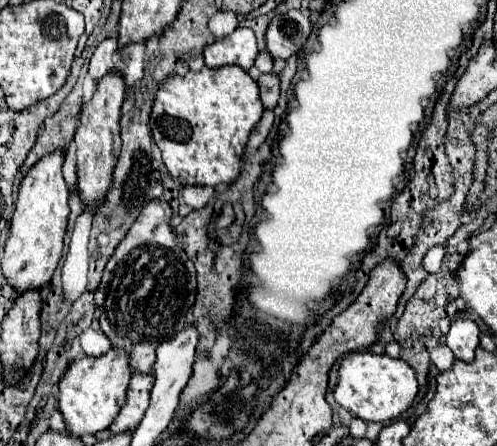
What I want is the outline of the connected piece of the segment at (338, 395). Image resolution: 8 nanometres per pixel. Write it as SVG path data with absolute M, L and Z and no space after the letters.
M362 351L348 353L340 363L334 399L338 405L348 409L354 417L362 421L394 421L414 403L416 395L418 395L416 373L402 359Z

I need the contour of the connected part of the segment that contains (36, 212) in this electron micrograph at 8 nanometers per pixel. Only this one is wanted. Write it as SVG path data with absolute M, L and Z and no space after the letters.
M52 151L52 155L44 155L44 159L40 159L40 163L36 163L20 183L16 211L2 257L2 271L18 293L40 289L42 285L50 283L52 273L62 257L66 223L70 215L70 187L62 177L62 165L64 151Z

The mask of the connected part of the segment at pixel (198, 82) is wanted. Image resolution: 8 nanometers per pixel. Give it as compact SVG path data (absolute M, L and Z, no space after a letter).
M238 27L232 35L204 49L206 67L202 71L188 71L182 77L172 75L162 81L154 99L150 129L170 177L180 185L218 187L232 183L240 175L242 149L246 149L248 135L264 113L258 83L246 73L256 55L254 31Z

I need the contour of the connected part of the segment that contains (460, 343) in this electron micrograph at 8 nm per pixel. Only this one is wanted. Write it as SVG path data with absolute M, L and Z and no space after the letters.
M470 319L454 321L448 335L446 335L446 345L452 349L456 359L472 361L474 351L480 345L480 329L478 329L478 325L474 321L470 321Z

